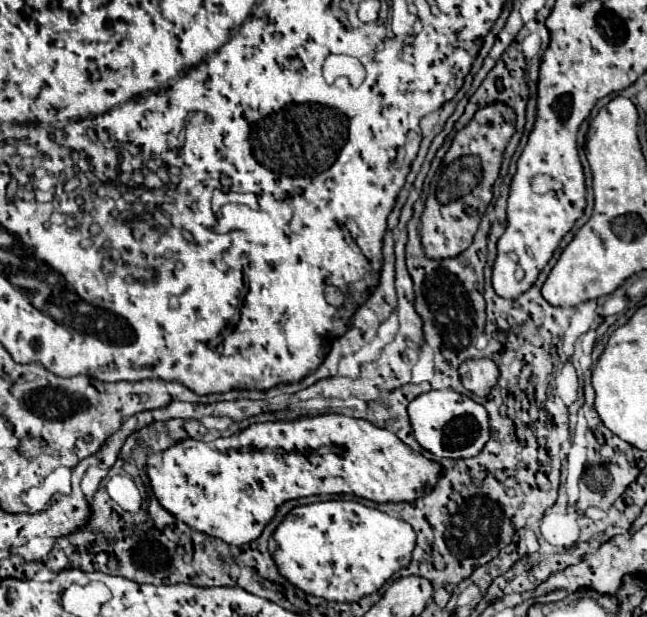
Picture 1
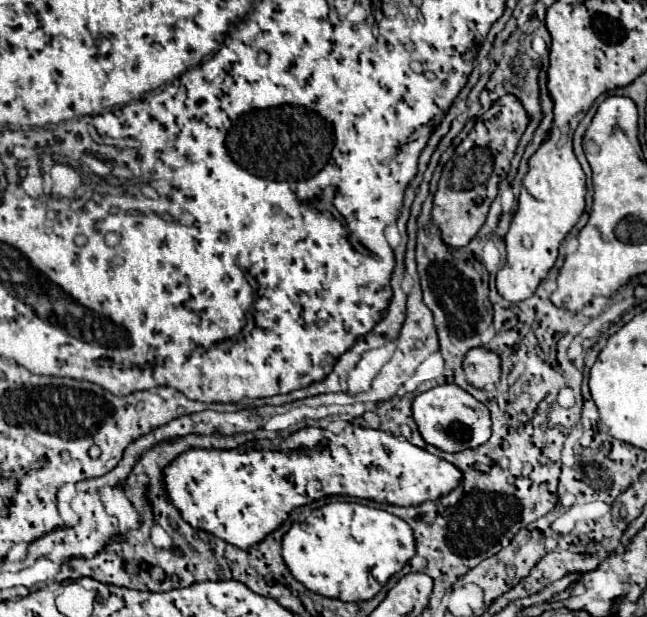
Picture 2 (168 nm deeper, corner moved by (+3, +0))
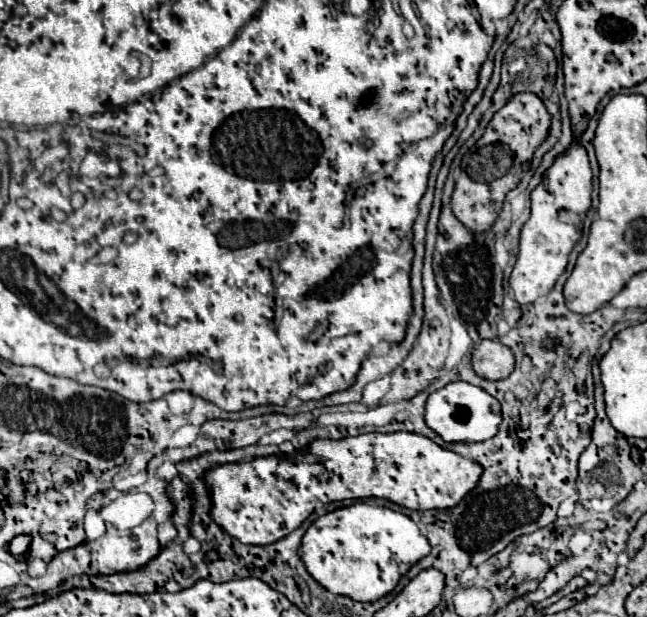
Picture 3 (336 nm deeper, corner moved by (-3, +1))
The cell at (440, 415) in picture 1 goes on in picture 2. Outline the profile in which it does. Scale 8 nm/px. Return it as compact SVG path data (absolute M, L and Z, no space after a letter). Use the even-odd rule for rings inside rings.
M456 384L436 386L422 392L412 402L412 416L426 444L440 448L442 452L462 452L482 446L490 438L490 412L488 408L470 396Z

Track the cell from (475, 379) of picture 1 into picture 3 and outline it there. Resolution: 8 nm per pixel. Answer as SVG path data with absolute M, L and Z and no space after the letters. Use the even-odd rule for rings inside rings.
M482 339L472 351L472 367L484 379L506 379L514 371L514 355L500 341Z

